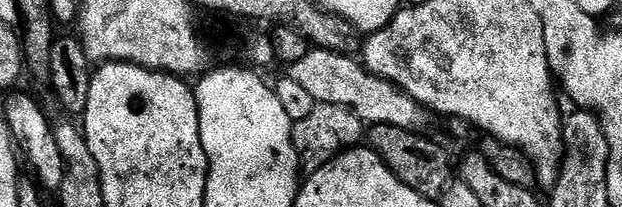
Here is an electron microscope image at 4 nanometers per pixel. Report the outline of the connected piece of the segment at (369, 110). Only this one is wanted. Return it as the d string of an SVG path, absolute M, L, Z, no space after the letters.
M310 49L303 60L290 65L287 77L301 85L309 95L323 104L339 104L355 112L366 124L391 124L404 130L424 131L431 117L430 111L416 102L407 92L400 90L386 78L375 76L360 61L349 54L337 54L333 50Z

